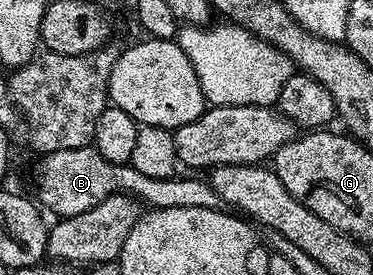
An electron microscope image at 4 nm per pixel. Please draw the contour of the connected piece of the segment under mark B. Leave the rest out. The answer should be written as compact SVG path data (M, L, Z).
M72 148L44 153L40 157L37 169L33 172L33 184L37 187L35 200L42 209L54 212L54 217L64 218L83 214L91 206L99 206L108 196L131 196L141 201L142 205L154 208L206 208L222 211L223 205L219 194L209 185L208 179L196 180L196 175L174 174L167 178L147 178L139 174L129 163L112 164L99 154L96 148Z

